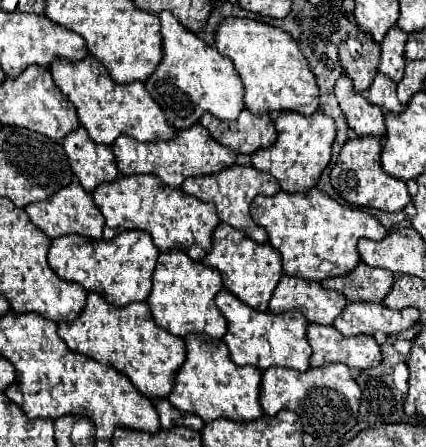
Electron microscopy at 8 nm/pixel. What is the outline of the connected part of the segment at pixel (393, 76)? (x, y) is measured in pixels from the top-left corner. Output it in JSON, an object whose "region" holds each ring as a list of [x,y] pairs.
{"region":[[[397,25],[385,35],[381,43],[381,63],[379,63],[379,73],[389,77],[391,81],[399,83],[403,79],[403,69],[405,69],[405,59],[403,59],[403,49],[405,49],[407,33],[401,31]]]}

